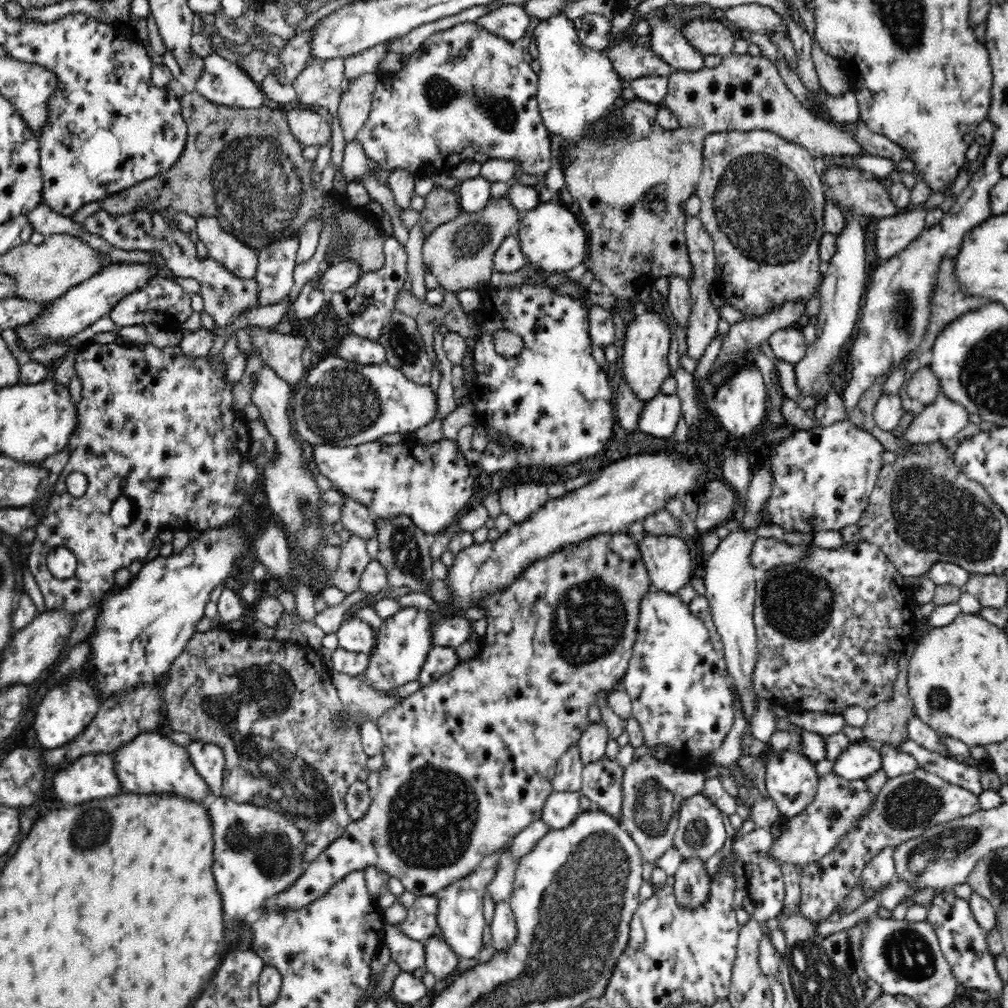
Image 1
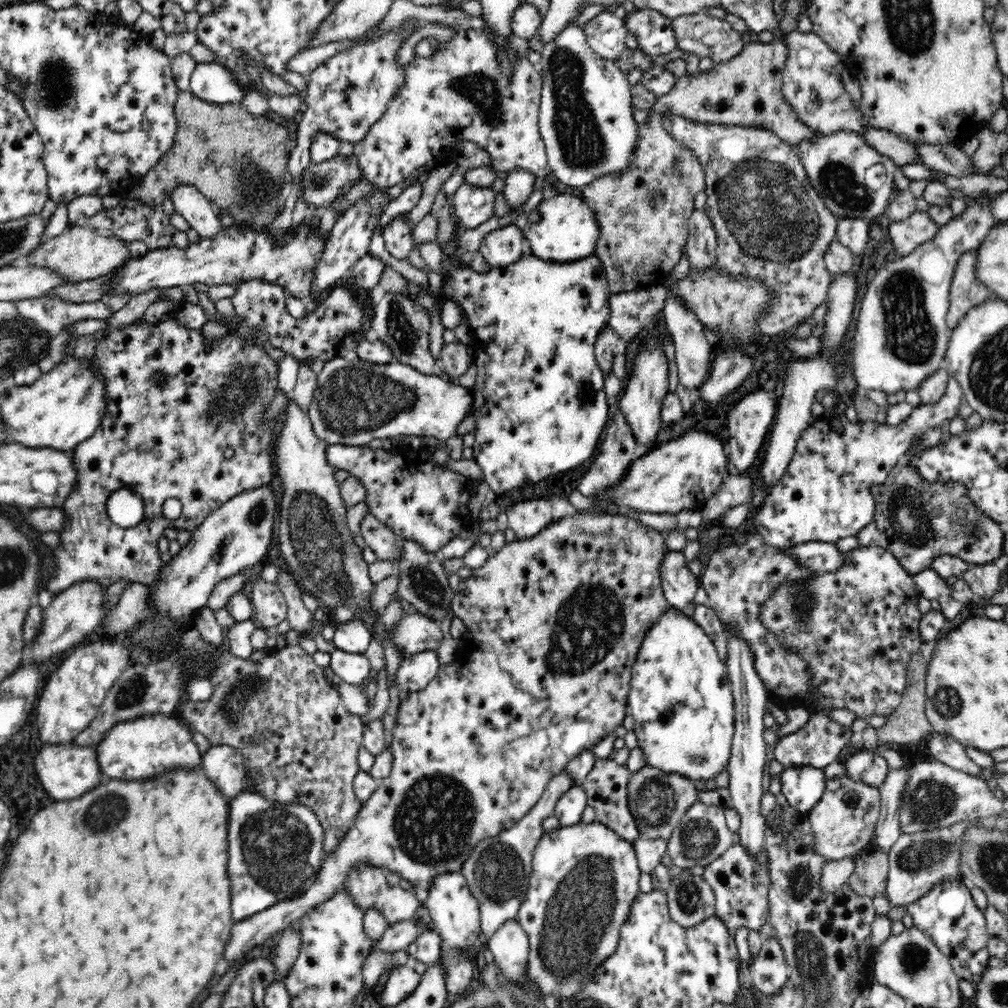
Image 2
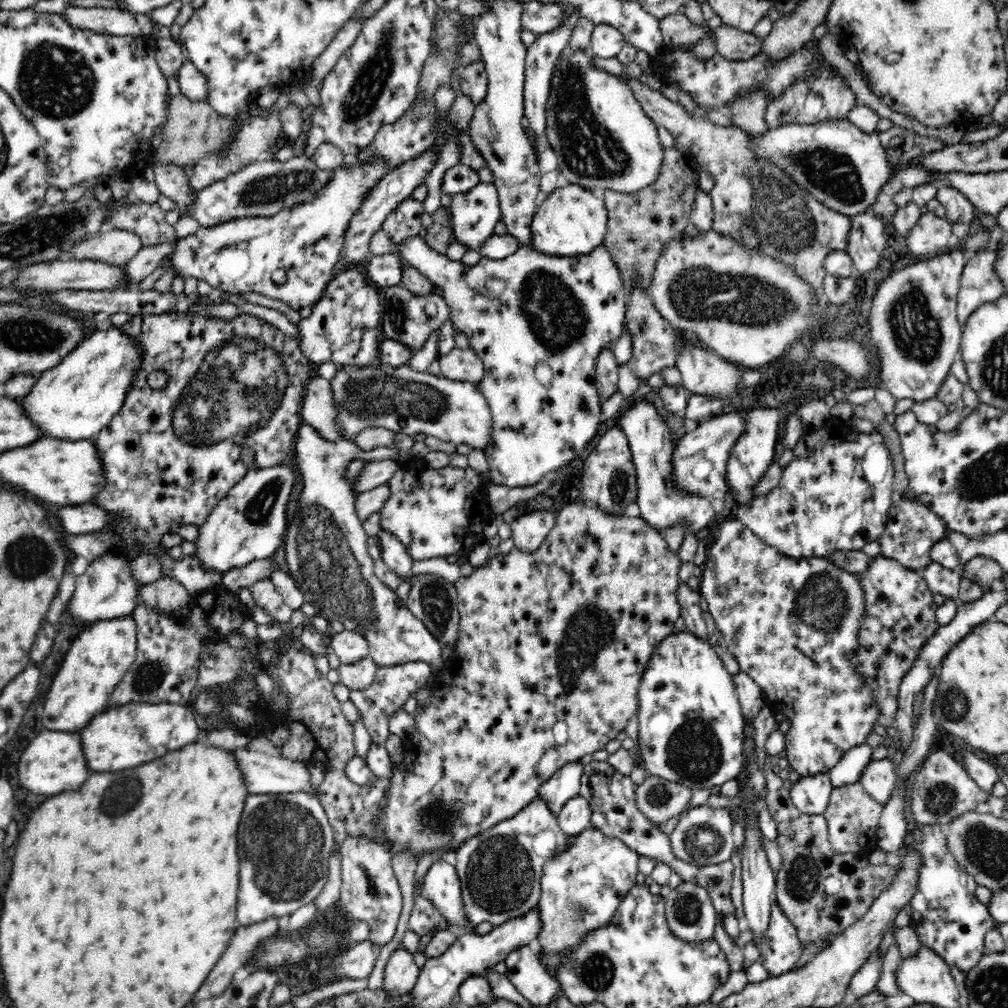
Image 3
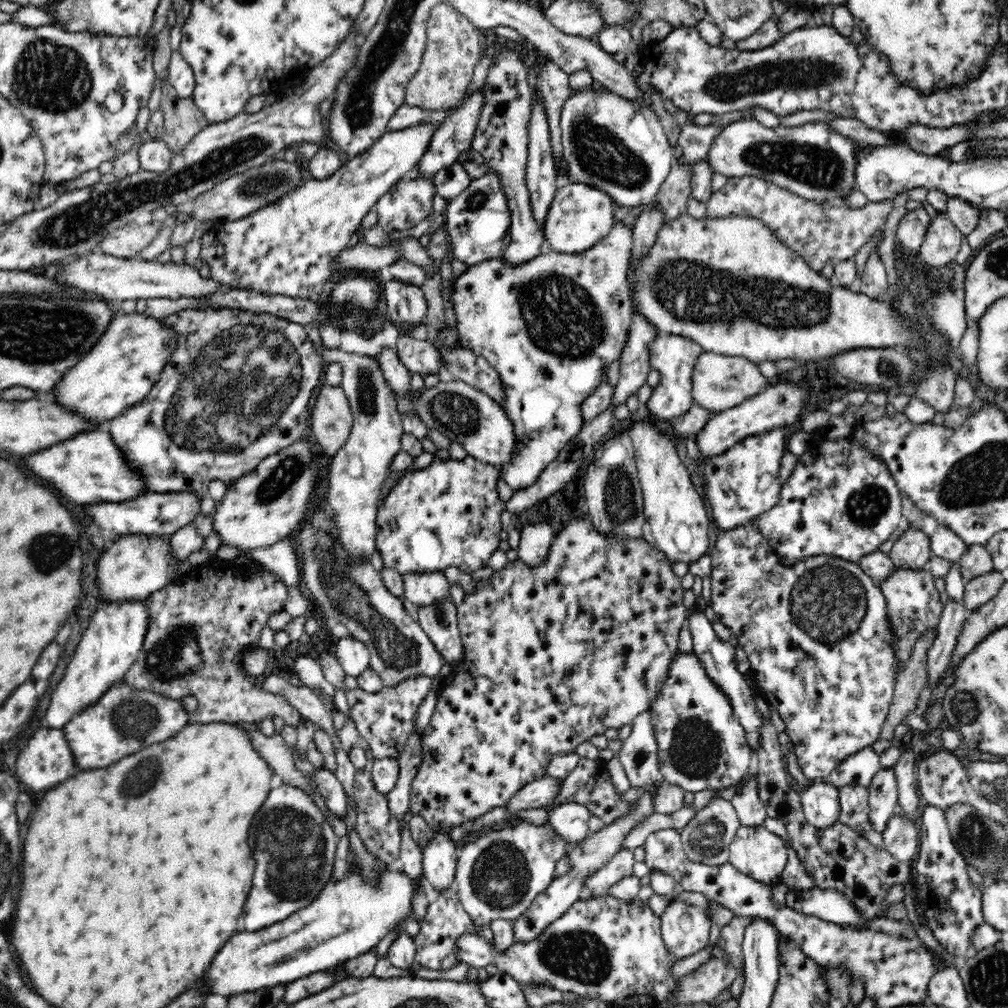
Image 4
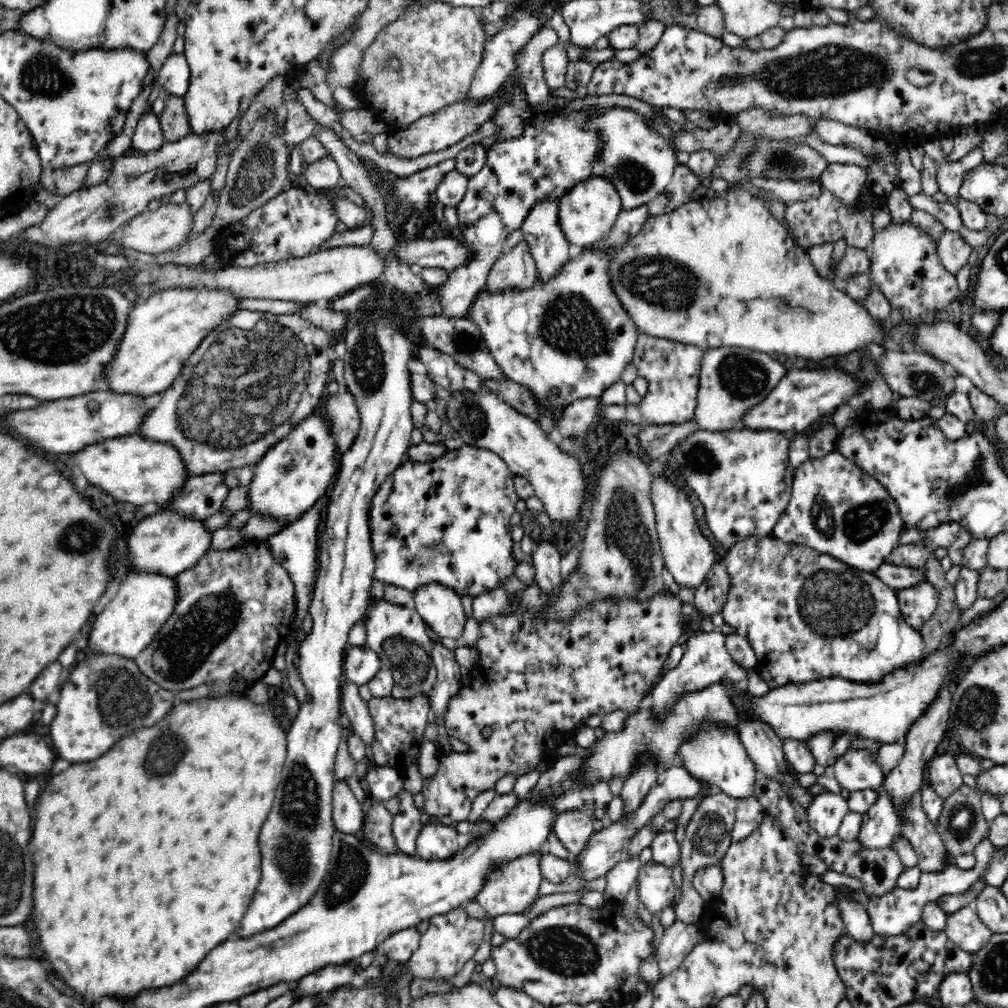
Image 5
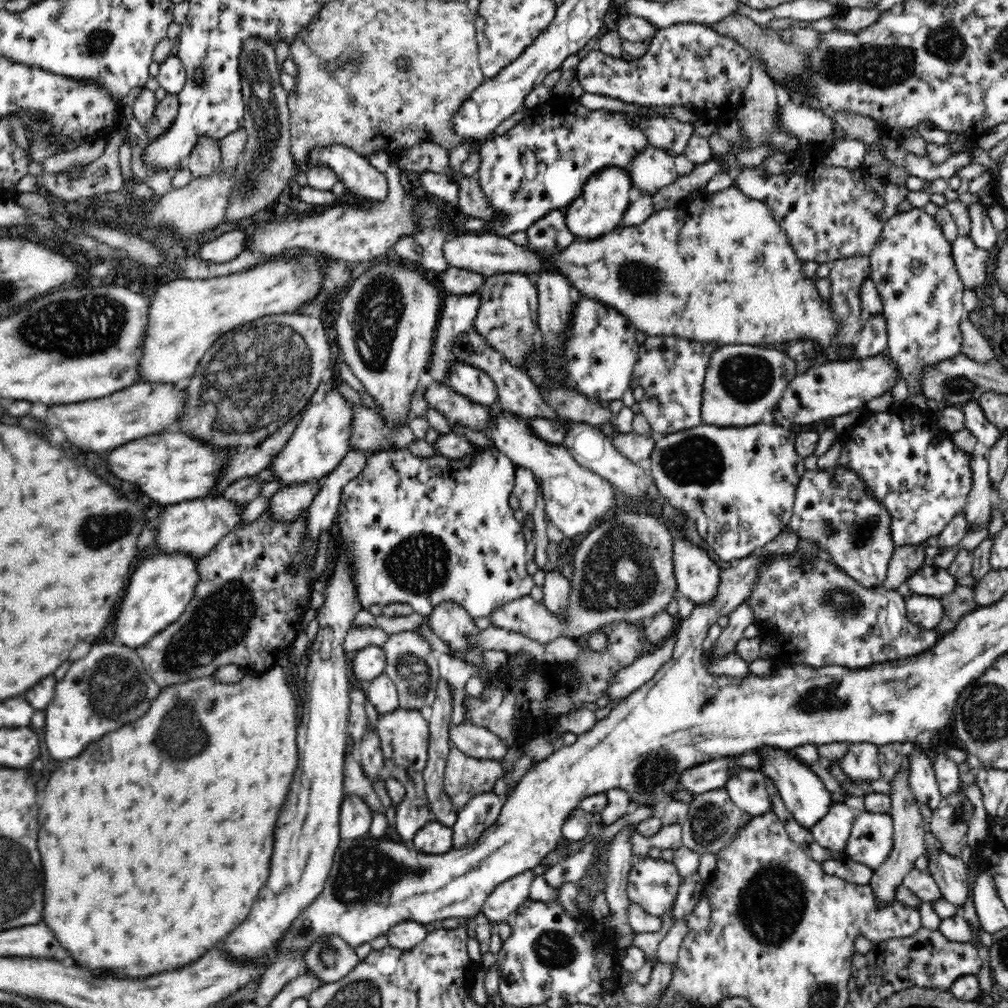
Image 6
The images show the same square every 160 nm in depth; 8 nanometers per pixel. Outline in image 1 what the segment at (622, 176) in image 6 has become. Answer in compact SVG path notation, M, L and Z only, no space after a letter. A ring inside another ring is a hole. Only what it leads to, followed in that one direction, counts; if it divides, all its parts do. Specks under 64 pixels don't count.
M558 201L542 202L536 208L526 211L518 226L518 245L529 266L544 274L554 274L572 270L586 260L588 236L578 223L572 209Z

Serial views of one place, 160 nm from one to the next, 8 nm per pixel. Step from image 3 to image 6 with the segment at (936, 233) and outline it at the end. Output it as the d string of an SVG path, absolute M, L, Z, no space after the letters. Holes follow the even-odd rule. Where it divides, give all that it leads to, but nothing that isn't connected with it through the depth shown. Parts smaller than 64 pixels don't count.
M958 235L950 242L950 253L965 289L982 286L988 276L989 251L978 248L969 235Z

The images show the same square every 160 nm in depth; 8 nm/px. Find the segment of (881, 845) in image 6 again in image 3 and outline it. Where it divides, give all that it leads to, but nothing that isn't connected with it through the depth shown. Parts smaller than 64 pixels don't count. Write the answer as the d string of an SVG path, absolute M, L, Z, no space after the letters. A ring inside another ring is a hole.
M872 758L858 780L872 798L885 805L890 800L893 789L896 788L896 764L891 759L882 759L874 760Z

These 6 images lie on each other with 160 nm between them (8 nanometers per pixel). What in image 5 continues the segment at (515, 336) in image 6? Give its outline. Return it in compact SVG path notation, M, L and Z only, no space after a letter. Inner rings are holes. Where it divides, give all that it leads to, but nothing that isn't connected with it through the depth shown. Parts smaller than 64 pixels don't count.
M523 238L490 269L486 287L490 293L509 289L528 289L535 282L537 266Z

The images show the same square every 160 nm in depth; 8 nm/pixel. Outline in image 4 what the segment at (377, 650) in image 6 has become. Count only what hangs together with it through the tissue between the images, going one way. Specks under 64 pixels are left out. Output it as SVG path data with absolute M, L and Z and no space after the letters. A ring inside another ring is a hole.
M344 636L332 644L332 651L340 666L348 676L360 676L370 668L370 653L367 646L358 638Z

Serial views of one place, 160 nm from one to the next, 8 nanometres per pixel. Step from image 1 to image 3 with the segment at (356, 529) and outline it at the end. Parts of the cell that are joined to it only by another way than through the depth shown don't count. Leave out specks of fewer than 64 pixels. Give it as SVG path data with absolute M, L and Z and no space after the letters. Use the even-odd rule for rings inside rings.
M380 528L376 535L376 541L380 548L381 559L390 567L398 576L404 576L408 580L410 570L414 559L410 557L410 553L404 544L396 538L389 530Z

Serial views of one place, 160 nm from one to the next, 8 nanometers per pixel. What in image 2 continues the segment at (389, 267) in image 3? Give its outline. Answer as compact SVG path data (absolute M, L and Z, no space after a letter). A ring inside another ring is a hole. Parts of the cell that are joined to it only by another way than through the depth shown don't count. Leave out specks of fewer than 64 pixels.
M366 254L348 270L339 285L357 291L374 289L384 270L384 263L378 257Z

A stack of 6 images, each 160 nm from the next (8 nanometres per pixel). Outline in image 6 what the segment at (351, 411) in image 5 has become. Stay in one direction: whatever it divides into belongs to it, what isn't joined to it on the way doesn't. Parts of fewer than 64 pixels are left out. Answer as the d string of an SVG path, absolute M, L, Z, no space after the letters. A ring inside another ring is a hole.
M352 403L352 426L350 426L350 451L366 451L391 444L396 449L404 449L414 442L413 430L404 425L395 431L390 431L386 424L380 421L380 415L370 407Z

